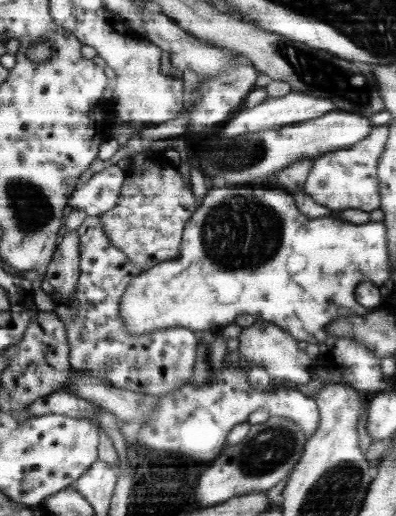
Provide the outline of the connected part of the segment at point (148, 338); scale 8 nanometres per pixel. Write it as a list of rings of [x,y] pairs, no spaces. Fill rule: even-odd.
[[[100,216],[87,218],[77,229],[79,233],[79,278],[67,304],[54,290],[53,312],[68,328],[72,346],[72,371],[102,377],[113,387],[144,394],[151,400],[166,396],[188,384],[193,377],[196,347],[199,340],[186,328],[166,328],[152,333],[129,334],[121,318],[121,299],[135,277],[143,272],[109,238]]]

